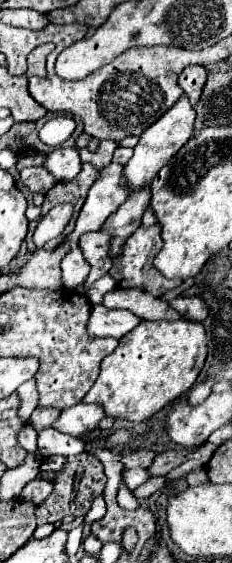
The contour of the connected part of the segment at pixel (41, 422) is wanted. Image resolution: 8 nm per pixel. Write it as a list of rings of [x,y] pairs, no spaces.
[[[55,408],[36,409],[31,415],[30,421],[37,431],[51,427],[61,413],[61,410]]]

